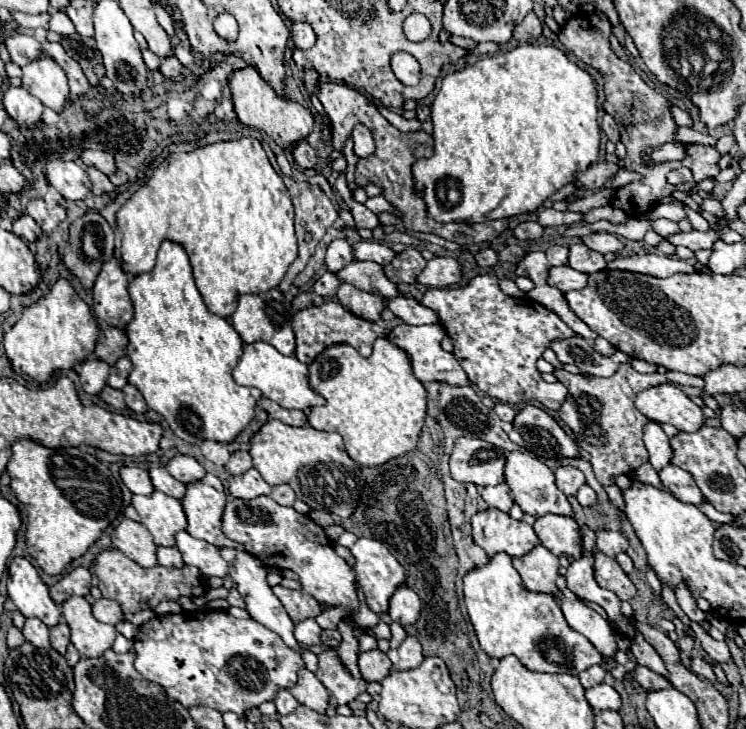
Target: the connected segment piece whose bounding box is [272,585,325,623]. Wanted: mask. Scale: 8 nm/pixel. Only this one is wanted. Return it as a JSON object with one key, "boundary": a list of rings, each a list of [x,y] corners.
{"boundary":[[[282,585],[272,587],[272,591],[280,599],[280,603],[284,605],[286,613],[290,615],[290,619],[294,623],[300,623],[300,621],[308,618],[315,618],[325,610],[318,601],[301,591],[292,591],[292,589],[286,589]]]}

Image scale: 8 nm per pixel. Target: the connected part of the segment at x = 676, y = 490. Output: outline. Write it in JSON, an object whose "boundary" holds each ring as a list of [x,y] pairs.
{"boundary":[[[666,465],[660,473],[660,481],[666,489],[670,489],[670,493],[680,501],[680,503],[690,503],[690,505],[700,505],[704,503],[704,495],[702,491],[694,485],[694,479],[690,477],[690,473],[686,473],[684,469],[676,467],[676,465]]]}

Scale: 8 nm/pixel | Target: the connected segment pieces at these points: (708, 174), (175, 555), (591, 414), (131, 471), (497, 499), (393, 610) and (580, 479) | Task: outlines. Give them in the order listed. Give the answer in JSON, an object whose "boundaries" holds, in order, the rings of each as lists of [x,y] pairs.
{"boundaries":[[[[686,145],[686,153],[684,159],[678,161],[678,165],[686,165],[692,169],[694,173],[694,181],[702,181],[702,179],[714,179],[718,175],[718,161],[720,161],[720,153],[714,147],[704,147],[704,145]]],[[[158,547],[158,563],[164,567],[182,567],[182,553],[176,547]]],[[[622,363],[612,377],[588,377],[588,375],[572,375],[564,369],[554,369],[556,379],[566,385],[568,395],[560,407],[560,419],[572,429],[576,443],[582,447],[586,459],[592,463],[594,473],[602,485],[612,485],[610,477],[618,473],[628,473],[630,469],[640,467],[648,461],[648,451],[642,441],[642,427],[646,425],[648,417],[638,413],[634,405],[634,397],[638,391],[674,383],[674,385],[690,385],[690,387],[704,387],[702,377],[680,373],[680,371],[666,371],[666,373],[638,373],[630,363]]],[[[122,467],[120,469],[120,477],[124,481],[124,485],[138,495],[150,495],[154,491],[154,485],[150,483],[150,477],[144,469],[140,467]]],[[[500,483],[500,485],[494,485],[494,487],[478,487],[482,499],[494,507],[494,509],[500,509],[500,511],[510,511],[510,507],[514,505],[512,501],[512,495],[510,495],[510,487],[506,483]]],[[[400,585],[394,591],[394,595],[390,597],[388,615],[392,617],[392,621],[400,623],[402,627],[414,625],[414,621],[420,615],[420,599],[418,599],[418,595],[410,587]]],[[[562,465],[556,469],[556,485],[564,495],[576,495],[576,491],[586,483],[584,473],[578,467]]]]}

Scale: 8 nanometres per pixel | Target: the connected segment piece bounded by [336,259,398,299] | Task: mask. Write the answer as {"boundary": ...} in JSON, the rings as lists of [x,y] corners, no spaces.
{"boundary":[[[354,259],[352,263],[348,263],[344,269],[340,269],[336,273],[336,277],[340,281],[346,281],[362,291],[368,293],[376,293],[384,299],[398,295],[398,287],[386,279],[386,275],[382,273],[382,265],[374,263],[374,261],[358,261]]]}

